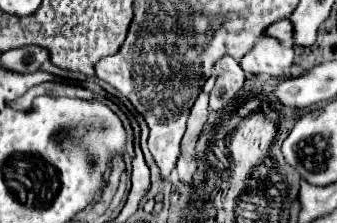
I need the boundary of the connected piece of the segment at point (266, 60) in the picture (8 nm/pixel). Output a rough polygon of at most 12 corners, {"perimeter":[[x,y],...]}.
{"perimeter":[[261,36],[241,58],[247,74],[283,76],[293,48]]}

